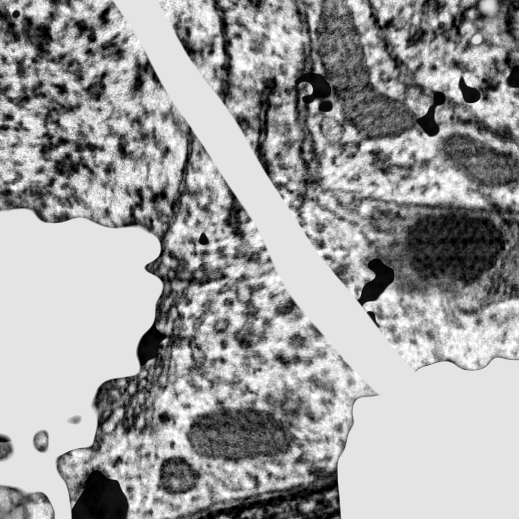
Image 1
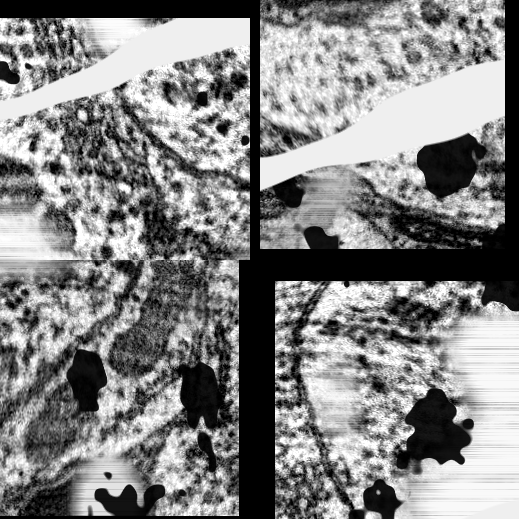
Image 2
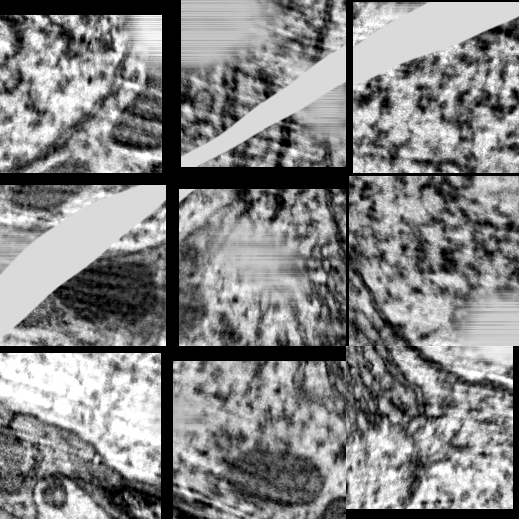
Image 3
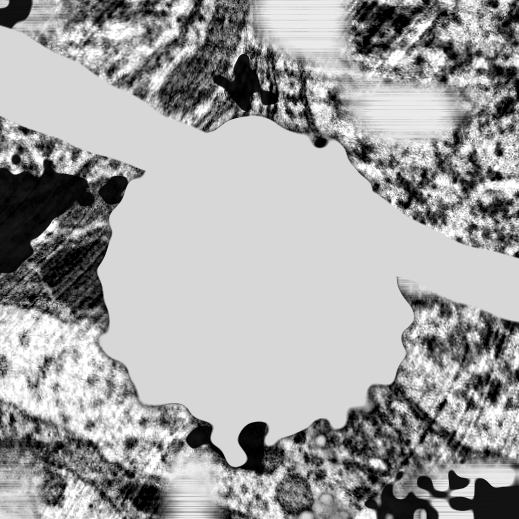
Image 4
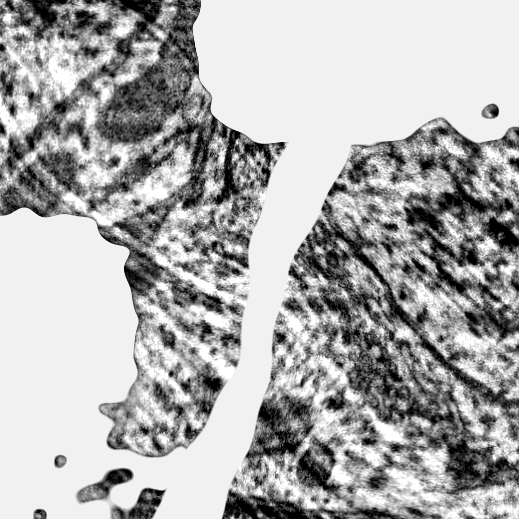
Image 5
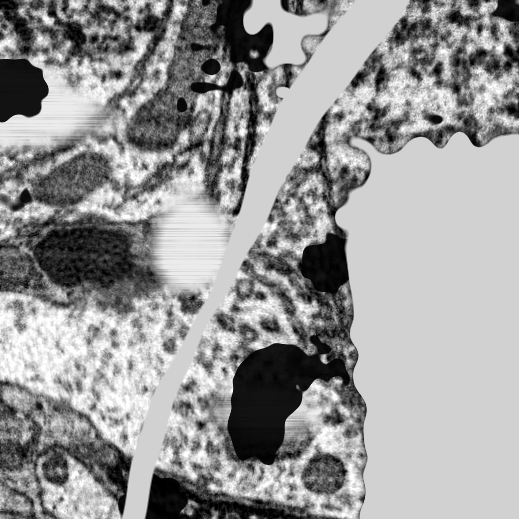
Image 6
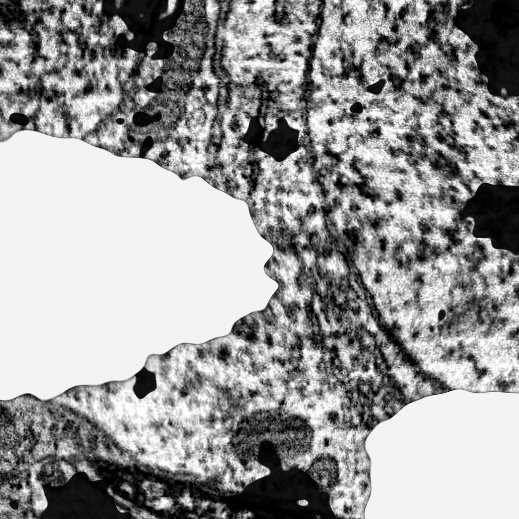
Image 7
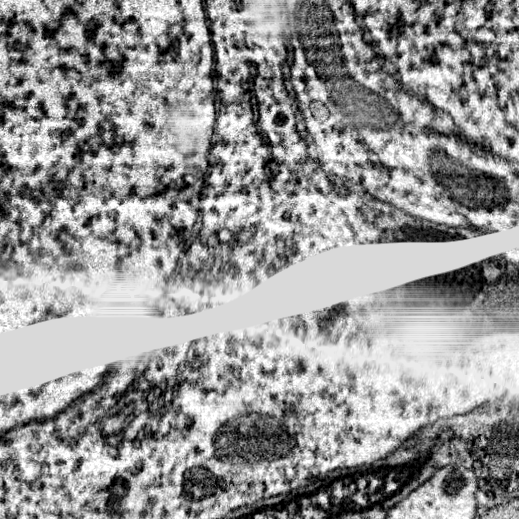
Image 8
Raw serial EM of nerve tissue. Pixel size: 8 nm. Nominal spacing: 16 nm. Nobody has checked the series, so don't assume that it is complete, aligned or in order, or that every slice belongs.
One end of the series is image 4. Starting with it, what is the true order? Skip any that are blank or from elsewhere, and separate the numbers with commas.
4, 2, 5, 6, 3, 1, 7, 8

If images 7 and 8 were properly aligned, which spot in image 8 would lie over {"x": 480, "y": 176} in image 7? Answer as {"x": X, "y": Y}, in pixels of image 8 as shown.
{"x": 54, "y": 160}

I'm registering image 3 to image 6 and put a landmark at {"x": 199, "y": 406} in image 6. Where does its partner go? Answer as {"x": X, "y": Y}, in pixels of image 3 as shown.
{"x": 205, "y": 435}

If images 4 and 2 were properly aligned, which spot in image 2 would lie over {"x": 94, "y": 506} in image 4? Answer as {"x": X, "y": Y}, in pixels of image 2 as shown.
{"x": 364, "y": 232}

